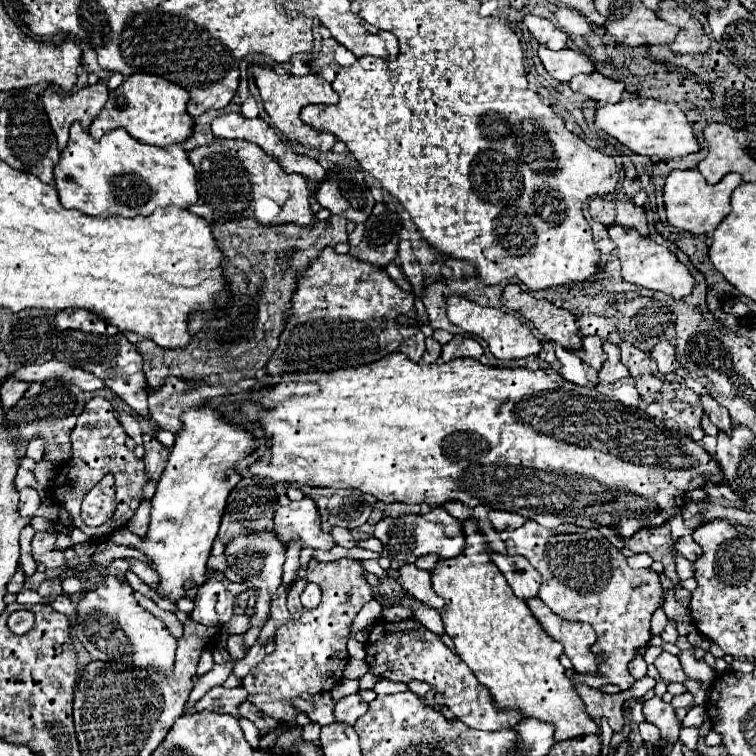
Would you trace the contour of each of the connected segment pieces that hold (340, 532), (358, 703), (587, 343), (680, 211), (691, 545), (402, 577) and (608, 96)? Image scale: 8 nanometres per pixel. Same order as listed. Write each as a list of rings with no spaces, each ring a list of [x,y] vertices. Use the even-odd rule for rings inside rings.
[[[333,528],[333,530],[331,530],[331,536],[333,536],[335,542],[337,542],[339,546],[343,546],[343,548],[353,548],[353,546],[357,546],[353,534],[351,534],[349,530],[345,530],[345,528]]]
[[[349,694],[335,702],[335,720],[345,724],[355,724],[357,718],[361,718],[367,712],[367,702],[359,694]]]
[[[587,336],[587,338],[583,338],[583,348],[577,352],[577,356],[579,356],[585,364],[593,366],[595,370],[599,370],[599,368],[603,366],[603,362],[607,360],[607,354],[603,352],[601,340],[599,340],[597,336]]]
[[[673,170],[665,178],[665,210],[667,210],[667,222],[683,232],[691,232],[695,236],[709,234],[717,228],[717,224],[729,214],[729,196],[733,190],[741,184],[741,176],[727,174],[719,184],[711,186],[705,182],[705,178],[697,170]]]
[[[691,535],[683,536],[677,540],[674,548],[691,562],[695,562],[703,553],[702,548],[693,540]]]
[[[405,564],[399,568],[399,580],[397,580],[413,598],[427,604],[429,608],[441,610],[443,600],[433,592],[431,588],[431,572],[419,570],[415,564]]]
[[[593,72],[593,74],[579,74],[575,76],[571,82],[569,82],[571,90],[573,92],[579,92],[579,94],[585,94],[601,104],[615,104],[623,98],[623,92],[625,92],[625,84],[623,82],[617,82],[617,80],[611,80],[607,76],[603,76],[601,72]]]

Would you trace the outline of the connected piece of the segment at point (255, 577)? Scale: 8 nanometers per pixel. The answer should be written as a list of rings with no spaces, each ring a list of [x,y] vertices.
[[[269,530],[253,532],[253,534],[241,534],[235,536],[227,546],[225,546],[225,558],[229,568],[233,568],[235,574],[239,576],[251,576],[251,586],[257,588],[257,604],[255,604],[255,616],[251,618],[251,626],[263,626],[269,620],[271,614],[271,594],[279,588],[281,584],[281,574],[283,574],[283,564],[285,564],[285,544],[279,540],[279,536]]]

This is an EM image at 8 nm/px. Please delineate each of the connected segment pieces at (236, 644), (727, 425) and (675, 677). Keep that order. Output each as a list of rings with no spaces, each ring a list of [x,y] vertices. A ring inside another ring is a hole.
[[[229,636],[227,650],[229,650],[229,654],[231,654],[233,660],[243,660],[247,656],[247,652],[249,652],[249,648],[245,648],[243,636]]]
[[[703,394],[701,396],[701,402],[703,402],[703,410],[709,414],[709,418],[713,420],[713,424],[719,430],[723,430],[723,432],[731,432],[731,418],[729,418],[727,408],[719,406],[709,394]]]
[[[661,652],[659,658],[655,660],[655,668],[659,670],[659,676],[663,682],[685,682],[687,676],[681,668],[681,662],[677,656],[669,654],[669,652]]]

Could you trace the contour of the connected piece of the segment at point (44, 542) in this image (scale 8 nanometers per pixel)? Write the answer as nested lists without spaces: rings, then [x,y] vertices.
[[[45,530],[45,532],[35,532],[33,536],[33,558],[35,562],[43,562],[47,568],[63,568],[65,556],[63,550],[55,546],[55,530]]]

